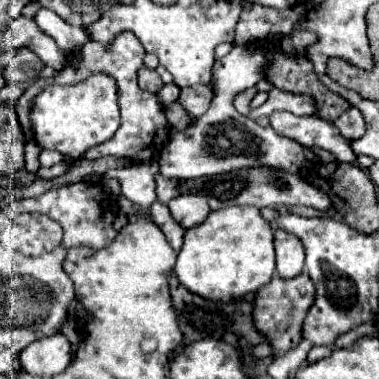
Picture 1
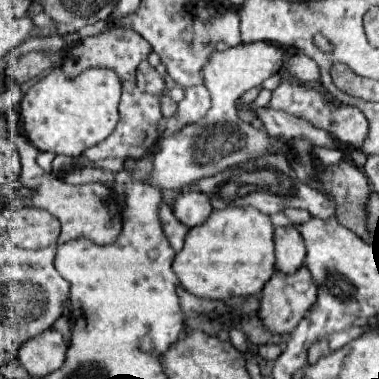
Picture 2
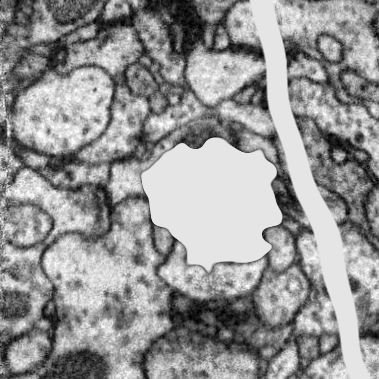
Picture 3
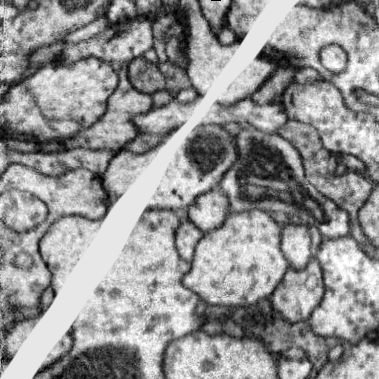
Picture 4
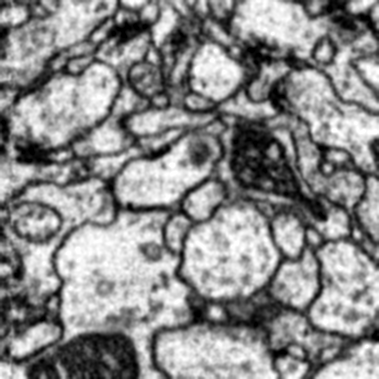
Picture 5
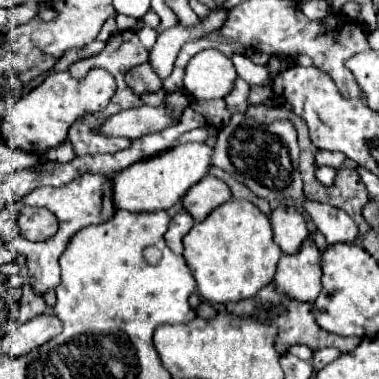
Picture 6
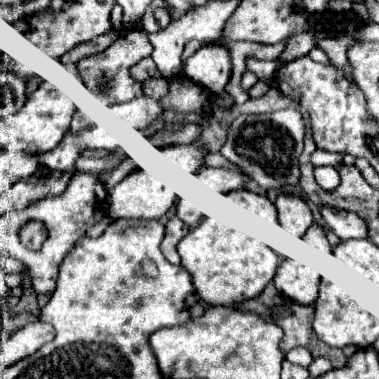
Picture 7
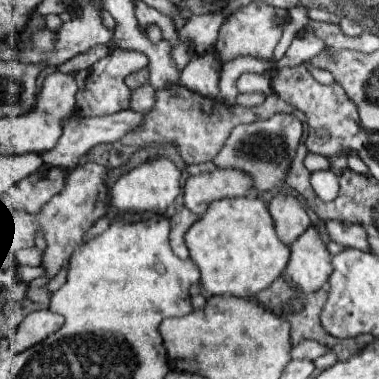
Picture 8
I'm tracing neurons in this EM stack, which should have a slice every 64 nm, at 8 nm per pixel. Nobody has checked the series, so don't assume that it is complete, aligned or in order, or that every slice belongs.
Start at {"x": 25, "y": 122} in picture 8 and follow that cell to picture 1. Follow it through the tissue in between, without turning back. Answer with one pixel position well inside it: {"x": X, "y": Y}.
{"x": 70, "y": 119}

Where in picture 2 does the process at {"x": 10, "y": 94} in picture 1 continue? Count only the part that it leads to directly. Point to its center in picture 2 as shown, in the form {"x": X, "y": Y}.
{"x": 4, "y": 102}

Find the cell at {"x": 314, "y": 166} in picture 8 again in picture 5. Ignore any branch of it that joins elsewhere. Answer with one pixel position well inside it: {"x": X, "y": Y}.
{"x": 338, "y": 158}

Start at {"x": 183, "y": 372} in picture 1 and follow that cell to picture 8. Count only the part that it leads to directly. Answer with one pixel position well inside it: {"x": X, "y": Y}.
{"x": 241, "y": 347}

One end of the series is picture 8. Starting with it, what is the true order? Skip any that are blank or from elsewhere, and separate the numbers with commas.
8, 7, 6, 5, 4, 3, 2, 1

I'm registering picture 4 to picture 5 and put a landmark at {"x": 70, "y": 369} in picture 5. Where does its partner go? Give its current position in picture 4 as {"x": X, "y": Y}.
{"x": 80, "y": 376}

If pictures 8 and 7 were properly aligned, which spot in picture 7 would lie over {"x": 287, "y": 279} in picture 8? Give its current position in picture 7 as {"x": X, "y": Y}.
{"x": 283, "y": 285}

